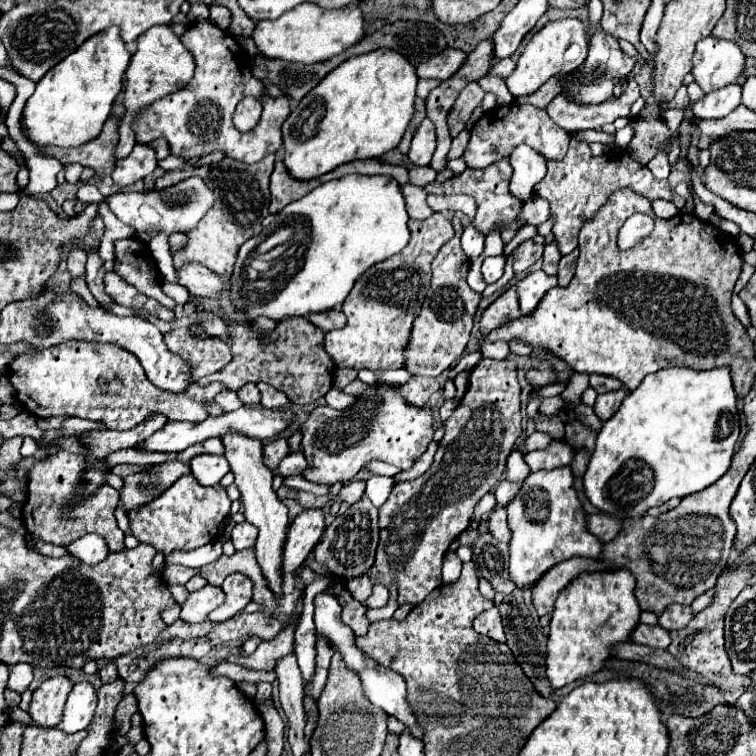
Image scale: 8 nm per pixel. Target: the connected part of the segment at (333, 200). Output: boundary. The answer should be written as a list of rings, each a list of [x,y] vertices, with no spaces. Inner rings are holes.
[[[351,174],[351,176],[343,176],[343,178],[339,178],[339,180],[331,180],[331,182],[327,182],[327,184],[321,184],[319,188],[315,188],[313,192],[309,192],[307,196],[303,196],[301,200],[287,204],[287,206],[275,216],[275,228],[283,228],[283,226],[293,224],[293,226],[289,226],[289,228],[295,230],[295,238],[293,238],[287,246],[283,246],[283,248],[279,250],[279,254],[275,254],[275,260],[271,262],[271,268],[269,268],[267,272],[259,274],[259,290],[251,290],[251,288],[245,290],[245,284],[251,284],[251,282],[247,280],[247,272],[245,272],[245,268],[247,268],[247,264],[249,264],[247,260],[249,260],[253,254],[257,254],[257,252],[253,250],[253,238],[241,246],[239,258],[237,258],[235,268],[233,268],[233,274],[231,274],[231,278],[229,278],[229,282],[231,282],[229,300],[233,302],[233,308],[239,310],[239,312],[243,312],[249,322],[255,320],[257,316],[267,316],[267,318],[271,318],[271,320],[275,320],[275,322],[281,322],[281,320],[287,320],[287,318],[293,318],[293,316],[307,316],[307,314],[313,314],[313,312],[327,312],[327,310],[331,310],[331,308],[343,304],[343,300],[345,300],[347,294],[351,292],[355,280],[357,280],[369,266],[373,266],[373,264],[377,264],[377,262],[381,262],[381,260],[385,260],[385,258],[389,258],[389,256],[393,256],[393,254],[397,254],[397,252],[401,252],[401,250],[405,248],[405,244],[407,244],[407,240],[409,240],[409,236],[411,236],[411,232],[409,232],[409,228],[407,228],[407,220],[409,220],[409,216],[407,216],[407,210],[405,210],[405,200],[403,200],[401,188],[399,188],[389,176],[359,176],[359,174]],[[293,220],[295,220],[295,222],[297,222],[297,220],[305,222],[305,230],[297,230],[297,224],[293,224]]]

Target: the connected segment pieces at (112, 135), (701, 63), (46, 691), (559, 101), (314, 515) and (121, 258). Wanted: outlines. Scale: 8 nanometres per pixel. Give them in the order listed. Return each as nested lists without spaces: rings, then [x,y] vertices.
[[[109,118],[103,126],[103,132],[95,140],[91,140],[79,148],[39,148],[39,152],[57,158],[61,164],[77,162],[81,166],[93,168],[97,174],[111,172],[115,168],[113,150],[119,140],[117,128],[119,128],[117,120]]]
[[[707,36],[697,44],[691,74],[705,94],[729,84],[743,84],[747,76],[741,70],[745,70],[745,54],[735,42]]]
[[[63,676],[45,680],[33,692],[33,698],[31,698],[29,716],[33,720],[33,726],[43,730],[55,728],[63,716],[63,704],[67,702],[71,688],[73,688],[73,682]]]
[[[629,80],[627,90],[619,98],[611,96],[601,104],[579,104],[579,102],[575,102],[575,98],[571,98],[565,92],[551,100],[551,104],[547,106],[547,114],[551,116],[551,120],[557,126],[561,126],[569,134],[573,134],[577,130],[599,128],[607,122],[615,122],[617,118],[629,116],[631,104],[639,96],[641,94],[639,94],[639,86],[635,80]]]
[[[321,508],[303,510],[293,520],[287,532],[287,540],[283,544],[283,562],[281,562],[283,576],[293,574],[303,566],[303,562],[307,560],[307,554],[323,536],[323,528],[325,528],[323,520],[325,520],[325,514]]]
[[[125,238],[115,242],[115,272],[145,296],[155,298],[169,310],[175,308],[175,302],[161,290],[163,278],[159,276],[159,270],[151,260],[143,242],[135,238]]]

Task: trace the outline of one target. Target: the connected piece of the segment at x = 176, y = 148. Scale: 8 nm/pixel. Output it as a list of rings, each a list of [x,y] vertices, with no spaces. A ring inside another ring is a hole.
[[[209,20],[191,24],[181,36],[181,42],[195,56],[195,76],[187,84],[187,88],[149,104],[135,118],[131,128],[135,132],[137,144],[147,144],[155,138],[165,138],[171,154],[185,160],[195,160],[209,152],[221,150],[225,152],[225,156],[247,164],[259,162],[263,156],[277,152],[281,148],[281,124],[291,112],[289,98],[263,96],[263,82],[253,78],[249,66],[241,68],[241,52],[237,52],[241,50],[241,46],[237,44],[237,40],[225,30],[213,26]],[[243,96],[257,96],[263,100],[261,122],[247,134],[239,132],[231,122],[235,106]]]

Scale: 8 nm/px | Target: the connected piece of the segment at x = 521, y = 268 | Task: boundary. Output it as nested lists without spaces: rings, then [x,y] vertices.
[[[533,240],[523,242],[517,250],[515,250],[515,258],[513,258],[513,268],[517,274],[525,272],[527,268],[531,268],[539,258],[543,256],[543,244],[535,244]]]

